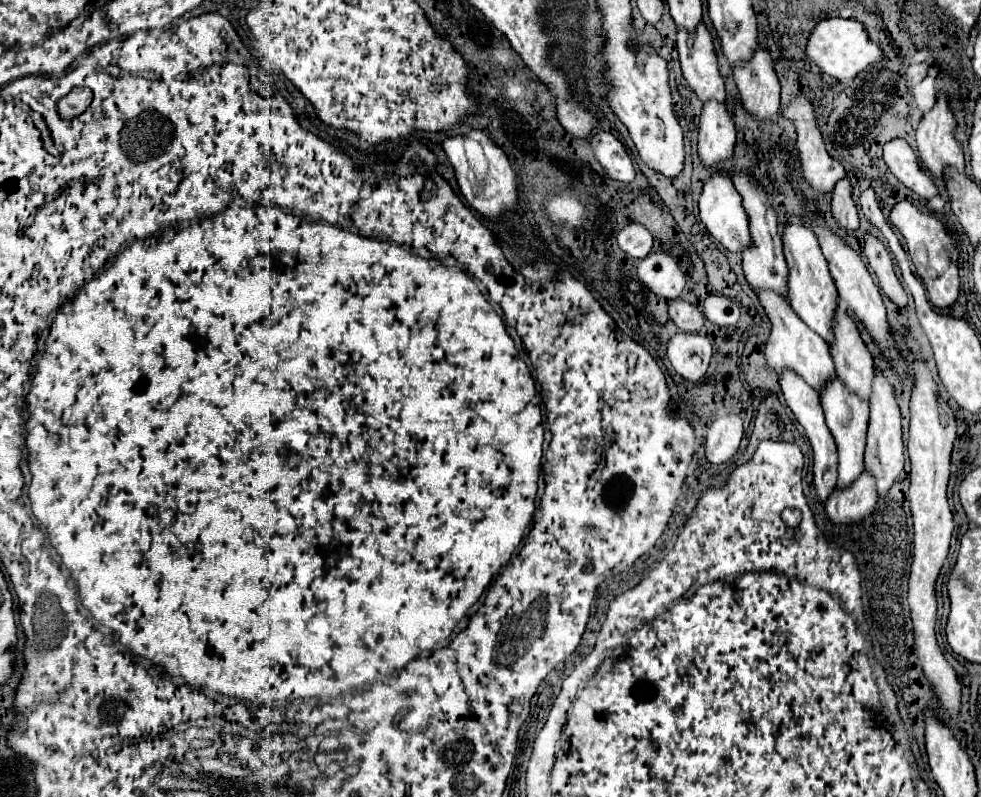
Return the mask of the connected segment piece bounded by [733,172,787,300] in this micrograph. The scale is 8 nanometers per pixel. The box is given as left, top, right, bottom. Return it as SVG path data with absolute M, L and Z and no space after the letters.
M739 172L737 176L733 176L733 184L735 188L741 192L743 196L743 208L749 214L749 222L751 222L751 238L753 238L753 248L751 250L743 250L743 272L745 278L749 282L749 286L753 288L753 292L759 290L773 290L775 294L779 294L781 298L787 300L787 262L783 258L783 242L781 236L777 234L777 216L769 204L769 198L765 196L763 188L747 178L747 174Z

